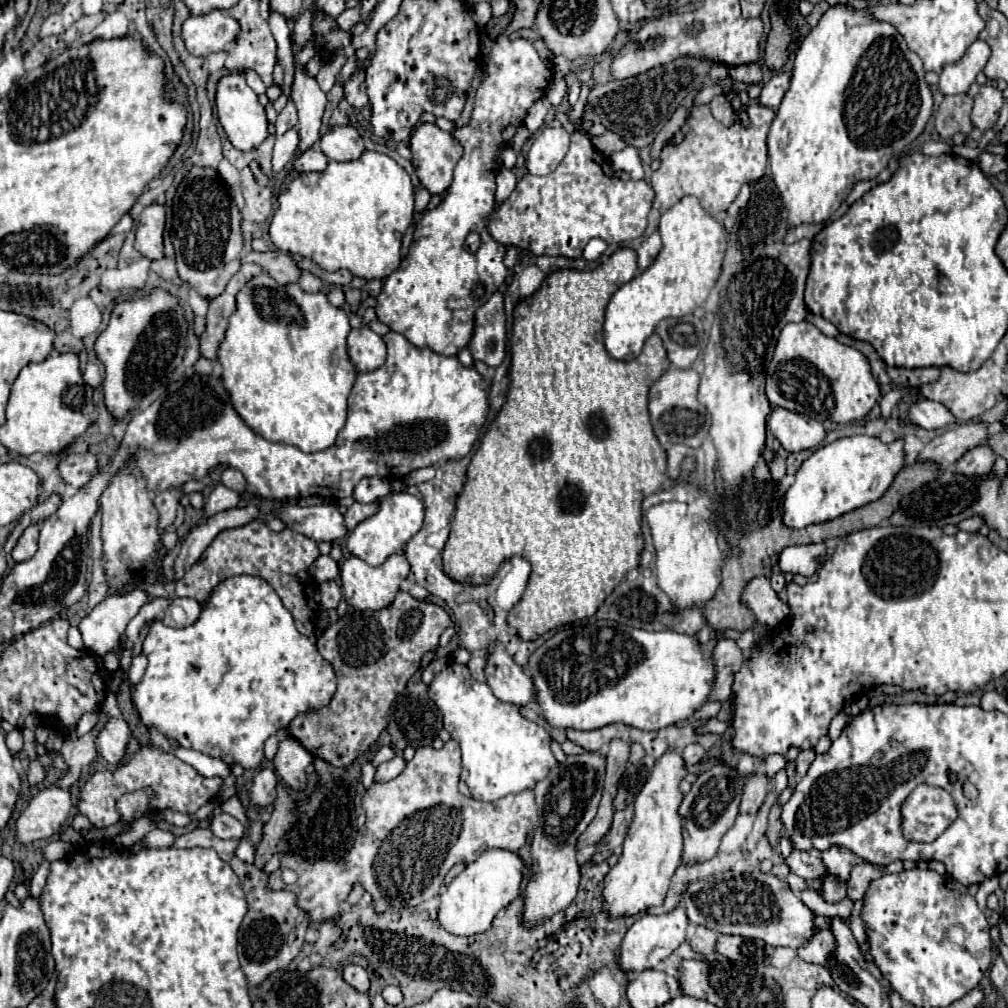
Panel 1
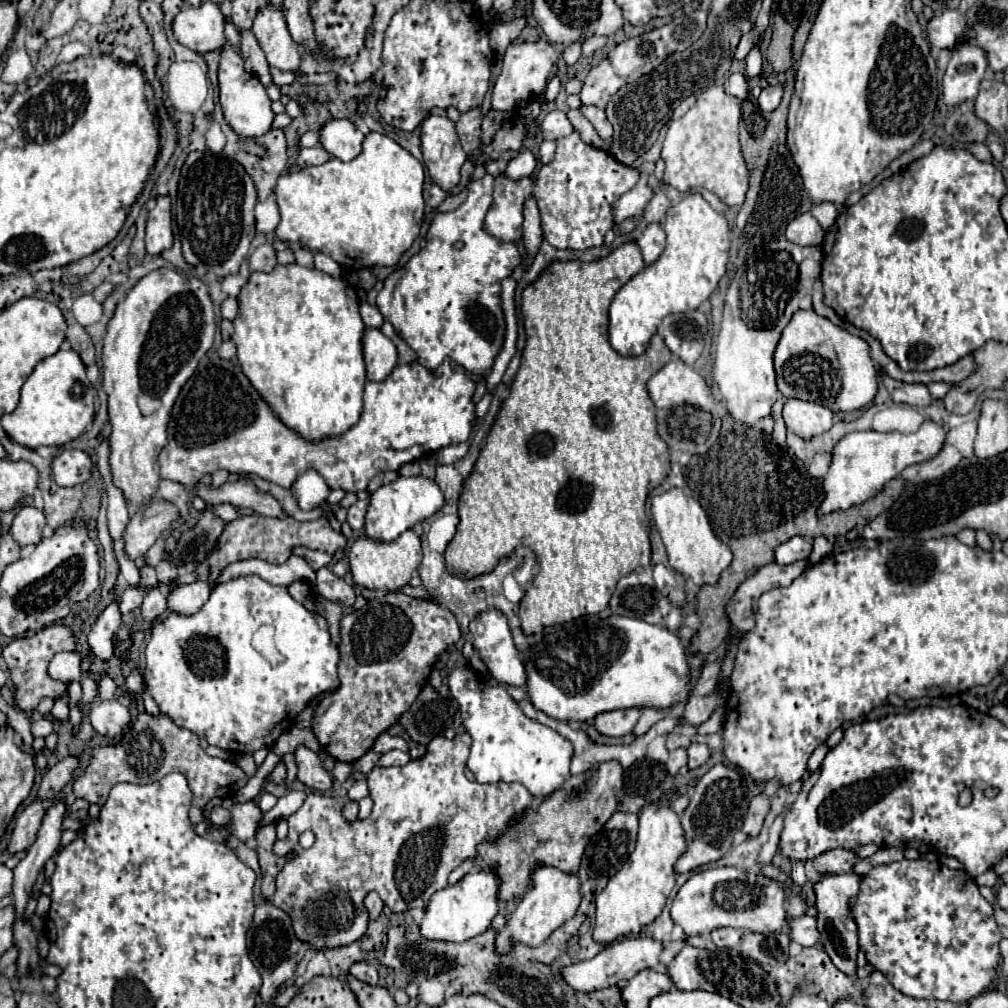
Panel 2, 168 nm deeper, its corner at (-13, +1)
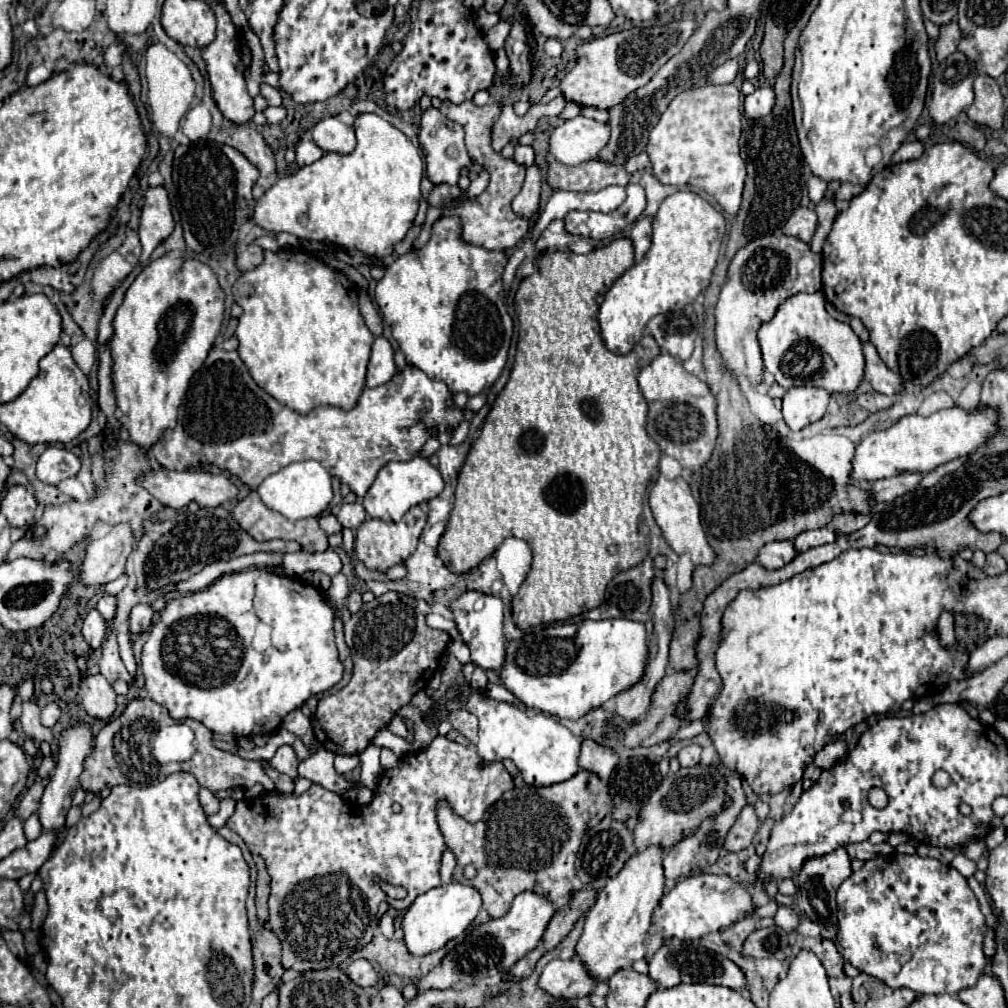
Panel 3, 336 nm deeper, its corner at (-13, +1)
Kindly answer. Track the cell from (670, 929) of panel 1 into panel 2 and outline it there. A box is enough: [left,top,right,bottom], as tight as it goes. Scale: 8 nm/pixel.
[563,934,663,992]

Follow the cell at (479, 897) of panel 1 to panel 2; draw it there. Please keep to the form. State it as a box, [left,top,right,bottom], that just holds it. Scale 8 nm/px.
[421,870,501,942]

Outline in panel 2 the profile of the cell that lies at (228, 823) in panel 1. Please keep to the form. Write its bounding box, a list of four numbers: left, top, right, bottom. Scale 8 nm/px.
[211,806,231,826]

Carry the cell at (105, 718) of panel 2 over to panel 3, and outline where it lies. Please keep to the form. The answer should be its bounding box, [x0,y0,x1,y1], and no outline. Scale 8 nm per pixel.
[79,674,115,718]

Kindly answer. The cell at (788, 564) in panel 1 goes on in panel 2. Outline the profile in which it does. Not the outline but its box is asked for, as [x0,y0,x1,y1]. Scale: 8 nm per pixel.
[775,536,813,564]

